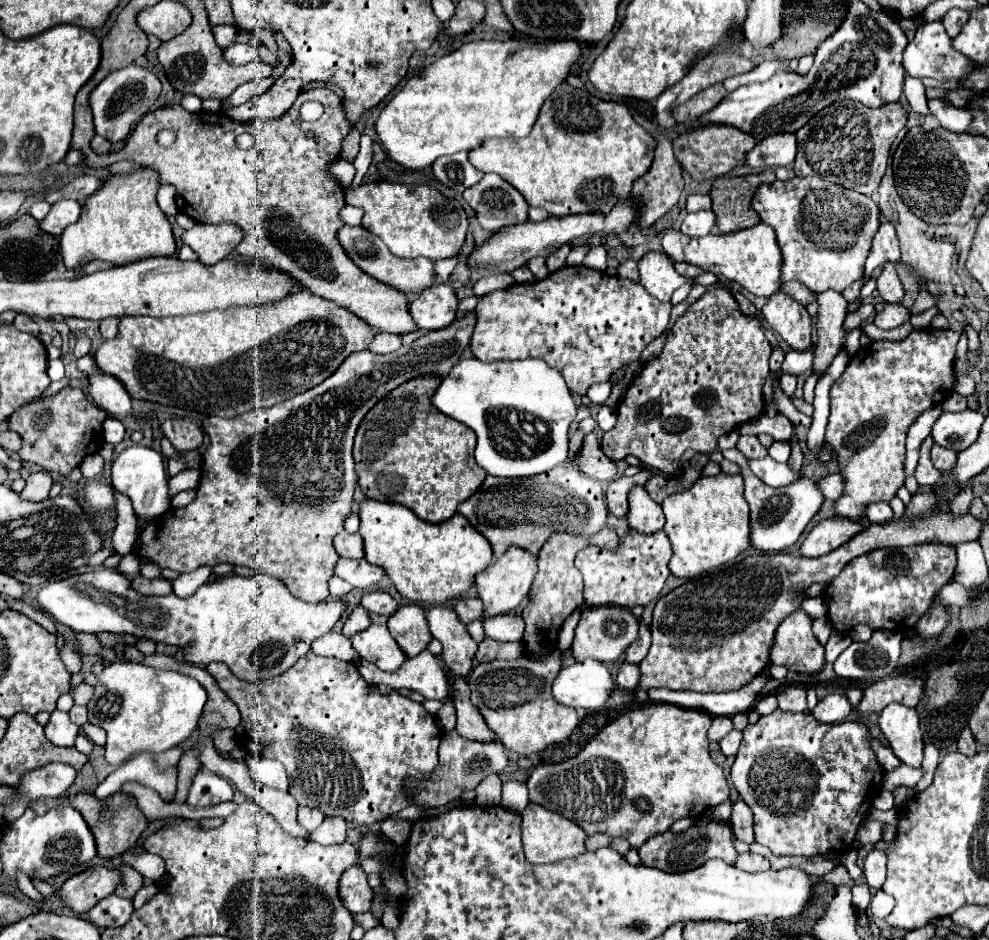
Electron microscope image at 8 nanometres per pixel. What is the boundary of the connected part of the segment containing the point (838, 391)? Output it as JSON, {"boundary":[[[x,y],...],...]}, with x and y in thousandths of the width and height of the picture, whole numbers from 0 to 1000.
{"boundary":[[[933,349],[923,351],[917,360],[909,364],[879,364],[867,372],[858,383],[850,402],[840,411],[840,443],[834,460],[834,470],[844,481],[848,491],[848,502],[852,506],[854,519],[844,532],[844,549],[862,555],[877,555],[877,538],[883,534],[899,534],[907,521],[915,515],[915,464],[919,453],[927,443],[945,430],[945,423],[956,426],[964,417],[966,409],[966,370],[970,364],[970,353]]]}

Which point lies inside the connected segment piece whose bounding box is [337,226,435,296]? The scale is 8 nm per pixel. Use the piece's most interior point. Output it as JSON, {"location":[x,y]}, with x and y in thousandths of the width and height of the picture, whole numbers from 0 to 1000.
{"location":[413,294]}

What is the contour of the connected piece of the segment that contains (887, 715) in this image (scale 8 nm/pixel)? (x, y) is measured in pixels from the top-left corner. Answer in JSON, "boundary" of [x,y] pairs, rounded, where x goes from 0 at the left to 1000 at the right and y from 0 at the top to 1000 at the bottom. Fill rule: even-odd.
{"boundary":[[[899,749],[889,760],[889,774],[897,785],[903,802],[917,815],[929,817],[933,809],[933,785],[925,753]]]}

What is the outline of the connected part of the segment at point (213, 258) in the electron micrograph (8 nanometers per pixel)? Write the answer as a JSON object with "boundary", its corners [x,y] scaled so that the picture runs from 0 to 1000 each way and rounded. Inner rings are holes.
{"boundary":[[[199,236],[193,245],[187,245],[183,253],[185,260],[195,264],[203,281],[213,283],[232,272],[232,268],[244,257],[246,247],[236,238],[213,240]]]}

